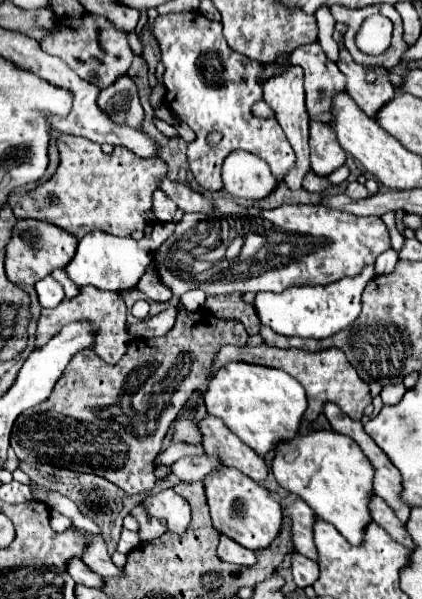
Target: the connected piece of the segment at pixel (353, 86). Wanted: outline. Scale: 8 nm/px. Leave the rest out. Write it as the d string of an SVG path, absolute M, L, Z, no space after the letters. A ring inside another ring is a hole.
M340 45L338 69L346 77L346 93L370 117L374 117L374 113L378 111L378 105L382 105L382 101L390 101L390 97L394 95L394 87L388 79L386 69L356 63L344 45ZM370 71L376 73L376 81L372 81L372 83L366 81L366 73L370 73Z

